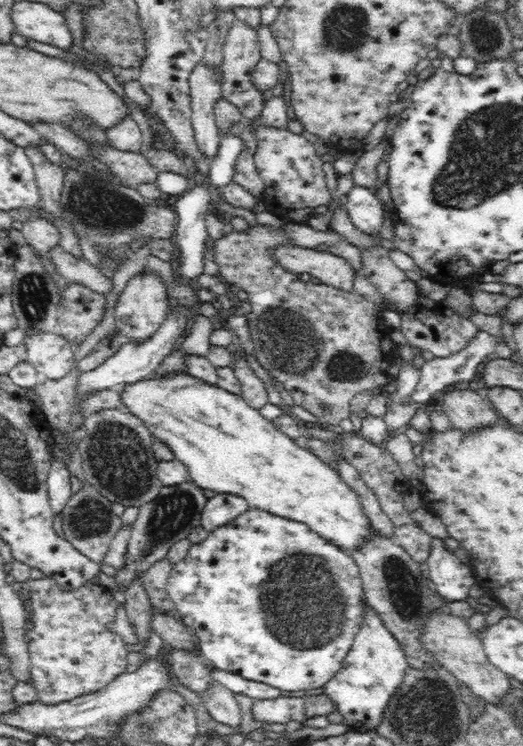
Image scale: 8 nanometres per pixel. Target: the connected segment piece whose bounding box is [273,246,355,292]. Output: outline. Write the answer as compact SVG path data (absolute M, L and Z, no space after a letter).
M299 246L278 247L273 254L290 276L306 273L337 290L354 291L354 268L339 255Z

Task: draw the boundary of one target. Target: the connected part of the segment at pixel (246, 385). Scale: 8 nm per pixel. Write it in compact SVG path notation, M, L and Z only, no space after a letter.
M235 345L232 350L234 353L232 367L241 384L240 395L252 408L260 409L269 403L266 387L262 380L254 375L245 359L241 357L242 349Z

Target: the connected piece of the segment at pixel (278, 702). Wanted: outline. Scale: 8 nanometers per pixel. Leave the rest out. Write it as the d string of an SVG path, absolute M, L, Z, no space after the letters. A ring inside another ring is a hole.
M282 697L274 699L253 699L252 714L264 722L287 724L290 720L303 723L306 719L305 699Z

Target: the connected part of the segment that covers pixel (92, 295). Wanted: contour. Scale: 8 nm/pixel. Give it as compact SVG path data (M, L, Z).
M69 283L61 297L58 332L73 345L88 336L104 314L106 298L81 284Z

